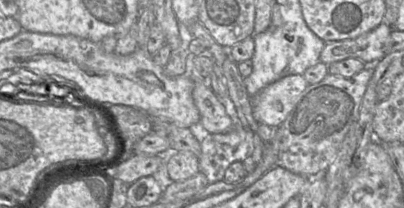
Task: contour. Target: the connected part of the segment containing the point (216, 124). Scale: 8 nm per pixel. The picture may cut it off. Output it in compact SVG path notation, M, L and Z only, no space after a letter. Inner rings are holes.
M188 53L184 75L187 75L193 82L192 97L200 113L200 122L211 134L230 132L234 129L234 122L228 115L223 102L214 94L196 68L194 56Z

